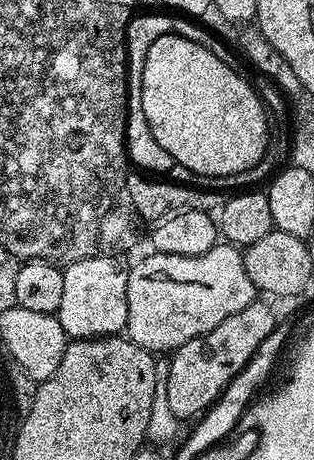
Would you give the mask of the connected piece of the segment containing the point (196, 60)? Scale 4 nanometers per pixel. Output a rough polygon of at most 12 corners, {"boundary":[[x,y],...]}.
{"boundary":[[168,33],[143,114],[198,178],[260,164],[270,114],[252,80]]}

